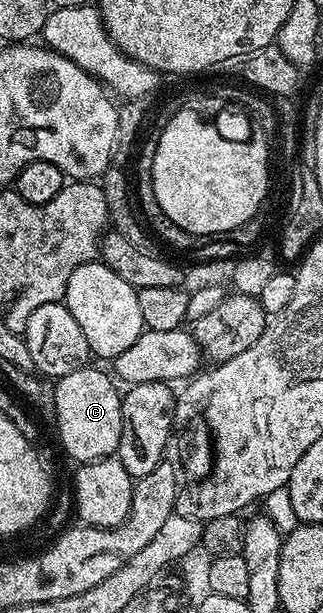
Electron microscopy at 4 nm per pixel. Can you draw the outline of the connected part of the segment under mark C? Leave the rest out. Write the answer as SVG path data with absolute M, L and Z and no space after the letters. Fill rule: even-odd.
M91 364L82 366L77 372L69 372L54 383L56 416L53 426L59 429L59 442L75 464L112 457L118 451L121 440L123 399L121 390L118 390L120 387L108 371L107 375L105 371L94 370L93 367Z

